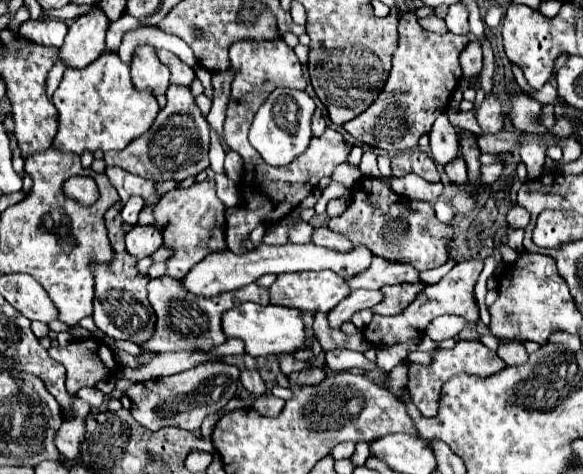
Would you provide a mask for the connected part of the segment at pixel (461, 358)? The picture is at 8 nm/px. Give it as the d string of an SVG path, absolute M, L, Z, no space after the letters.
M460 340L452 350L442 350L438 348L434 354L434 362L430 366L422 366L422 364L410 364L410 380L408 380L408 390L410 390L410 398L412 402L418 406L418 410L424 416L436 416L438 412L438 400L440 400L440 390L442 384L460 372L468 372L468 374L476 374L476 376L488 376L488 374L496 374L498 370L502 370L506 364L504 360L488 350L484 344L480 344L479 340L466 341Z

